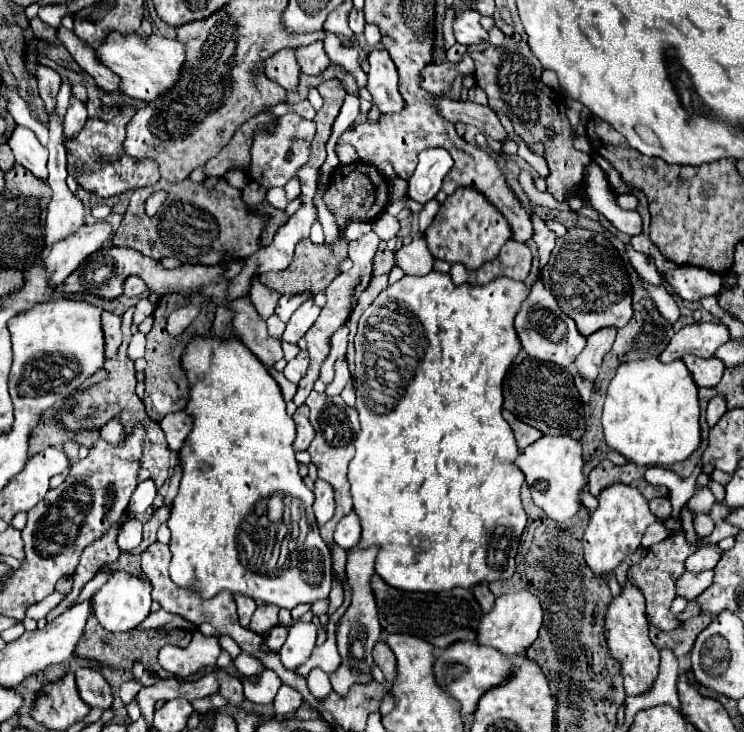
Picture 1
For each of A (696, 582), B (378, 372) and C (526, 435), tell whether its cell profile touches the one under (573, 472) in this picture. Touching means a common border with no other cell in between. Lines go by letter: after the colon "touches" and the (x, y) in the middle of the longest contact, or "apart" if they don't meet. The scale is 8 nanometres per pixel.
A: apart
B: touches (520, 468)
C: touches (532, 442)

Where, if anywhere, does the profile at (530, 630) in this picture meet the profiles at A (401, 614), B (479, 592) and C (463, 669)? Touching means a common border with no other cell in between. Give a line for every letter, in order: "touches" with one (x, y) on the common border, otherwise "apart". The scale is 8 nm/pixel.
A: touches (477, 627)
B: touches (492, 607)
C: touches (493, 648)

